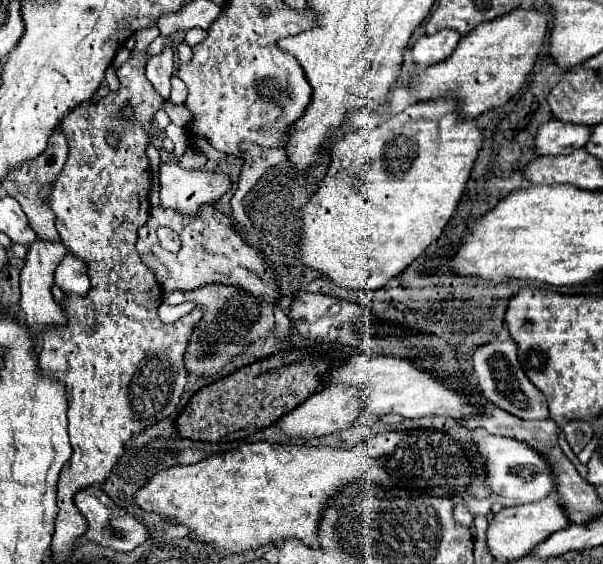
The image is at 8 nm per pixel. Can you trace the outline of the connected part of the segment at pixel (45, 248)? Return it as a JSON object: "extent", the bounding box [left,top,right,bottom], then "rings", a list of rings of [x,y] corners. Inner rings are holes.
{"extent":[19,238,67,332],"rings":[[[37,238],[29,246],[27,262],[21,270],[21,300],[19,300],[19,304],[21,304],[21,310],[25,312],[23,318],[31,332],[43,332],[47,326],[63,322],[63,310],[53,300],[51,286],[53,286],[53,272],[65,254],[67,254],[67,248],[61,242],[47,242],[47,240]]]}

